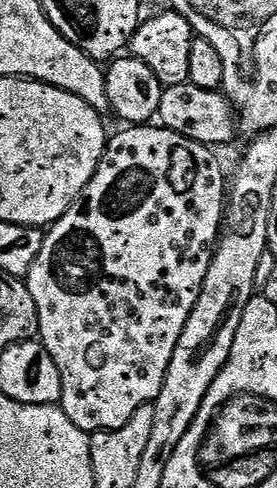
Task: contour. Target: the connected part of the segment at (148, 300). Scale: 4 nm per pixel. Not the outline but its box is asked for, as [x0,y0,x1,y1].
[26,125,226,433]

